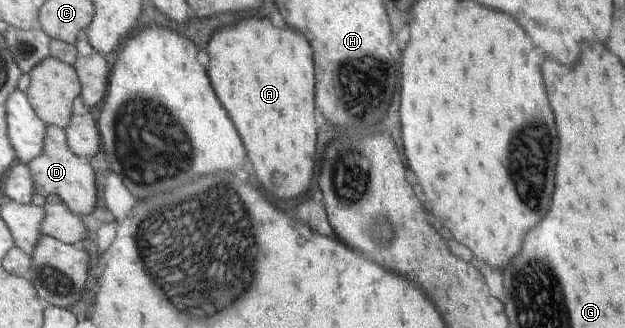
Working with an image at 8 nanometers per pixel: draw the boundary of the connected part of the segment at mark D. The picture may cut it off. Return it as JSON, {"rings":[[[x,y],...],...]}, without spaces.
{"rings":[[[49,124],[45,142],[45,151],[37,156],[30,168],[35,180],[35,192],[49,196],[58,195],[79,216],[90,214],[98,204],[98,186],[96,186],[96,172],[90,162],[82,162],[80,157],[70,148],[69,138],[65,128]]]}

